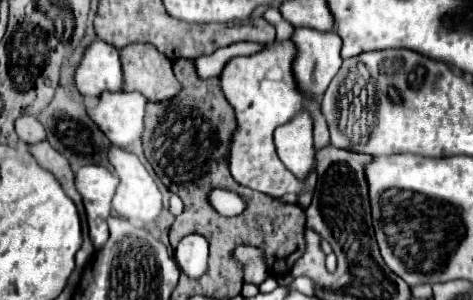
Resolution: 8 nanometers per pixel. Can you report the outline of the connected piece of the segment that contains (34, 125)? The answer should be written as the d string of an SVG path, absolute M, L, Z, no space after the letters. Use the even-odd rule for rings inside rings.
M20 117L16 123L16 135L22 143L38 143L44 139L44 127L38 123L36 117Z

